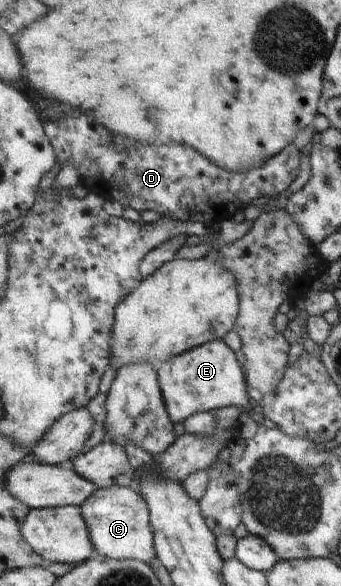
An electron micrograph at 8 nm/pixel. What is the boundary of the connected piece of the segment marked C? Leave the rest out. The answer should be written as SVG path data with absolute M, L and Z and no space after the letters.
M133 487L99 488L81 507L97 554L116 560L141 560L149 565L158 559L148 502Z

